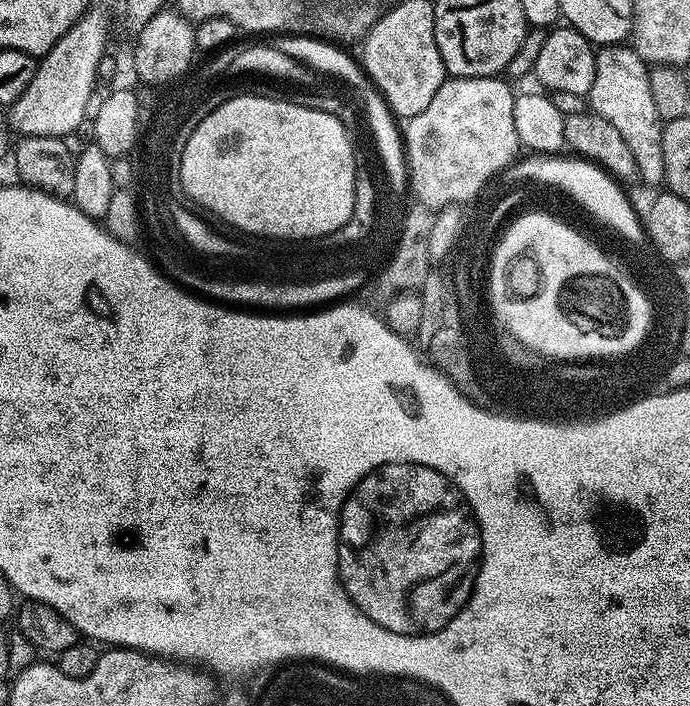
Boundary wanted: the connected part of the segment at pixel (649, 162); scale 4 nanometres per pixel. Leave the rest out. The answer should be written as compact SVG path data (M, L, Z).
M619 43L601 47L596 54L594 86L590 86L586 99L591 111L612 123L618 134L622 134L626 146L630 146L630 154L634 154L634 162L638 162L639 179L660 186L664 184L662 121L658 110L654 110L648 70L649 65L631 46Z

